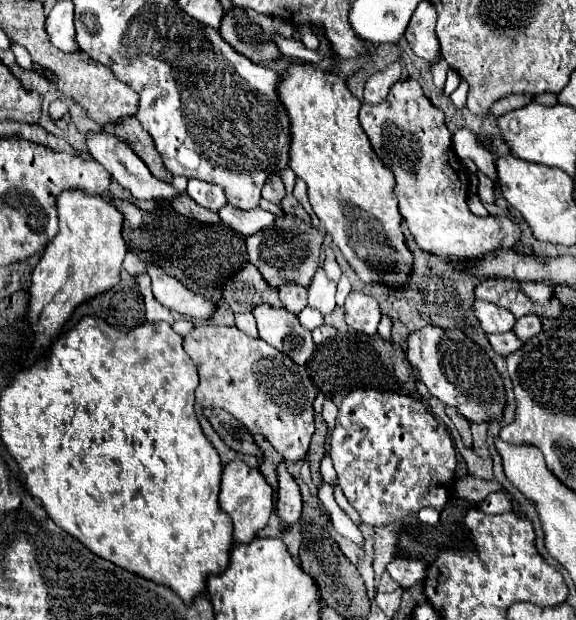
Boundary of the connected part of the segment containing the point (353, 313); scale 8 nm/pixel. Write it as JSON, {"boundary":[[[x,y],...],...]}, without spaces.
{"boundary":[[[350,291],[344,303],[344,309],[346,309],[346,325],[352,331],[376,335],[376,329],[380,323],[380,307],[374,297]]]}

